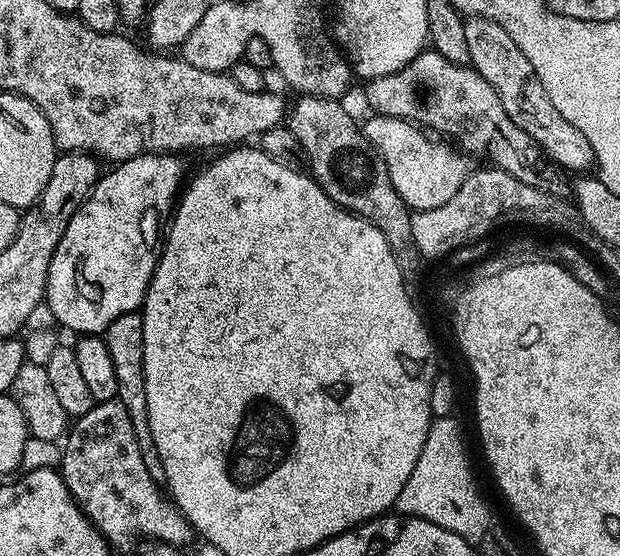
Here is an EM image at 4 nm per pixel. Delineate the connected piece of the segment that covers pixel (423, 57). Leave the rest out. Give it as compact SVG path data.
M425 50L401 72L369 80L366 87L373 113L409 120L429 133L443 134L465 153L473 157L485 156L489 165L501 168L506 174L518 178L518 182L526 182L526 186L548 192L548 180L556 180L562 175L561 169L541 152L534 138L510 122L506 110L502 110L502 102L498 102L498 94L494 94L494 86L490 86L490 82L471 66L455 64L436 51Z

